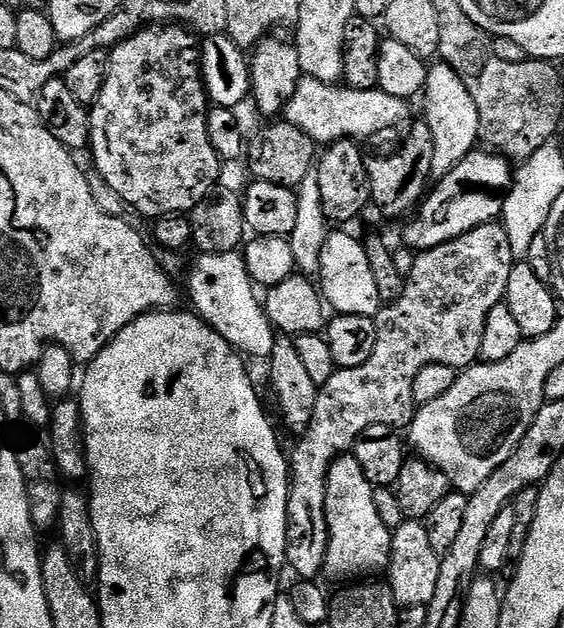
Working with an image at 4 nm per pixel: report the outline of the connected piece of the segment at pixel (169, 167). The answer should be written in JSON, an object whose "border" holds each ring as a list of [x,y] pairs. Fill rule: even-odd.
{"border":[[[152,24],[142,27],[135,36],[130,36],[124,42],[120,42],[114,48],[109,49],[109,53],[110,65],[108,66],[108,78],[104,82],[104,90],[100,90],[96,102],[89,109],[90,143],[88,152],[94,155],[93,171],[102,176],[104,182],[120,196],[127,209],[133,210],[135,208],[142,216],[157,218],[159,216],[188,214],[208,193],[214,191],[219,183],[218,175],[224,168],[223,161],[218,159],[216,150],[212,150],[212,142],[208,142],[208,122],[206,121],[208,97],[206,87],[202,85],[199,37],[189,28],[184,28],[180,24]]]}

